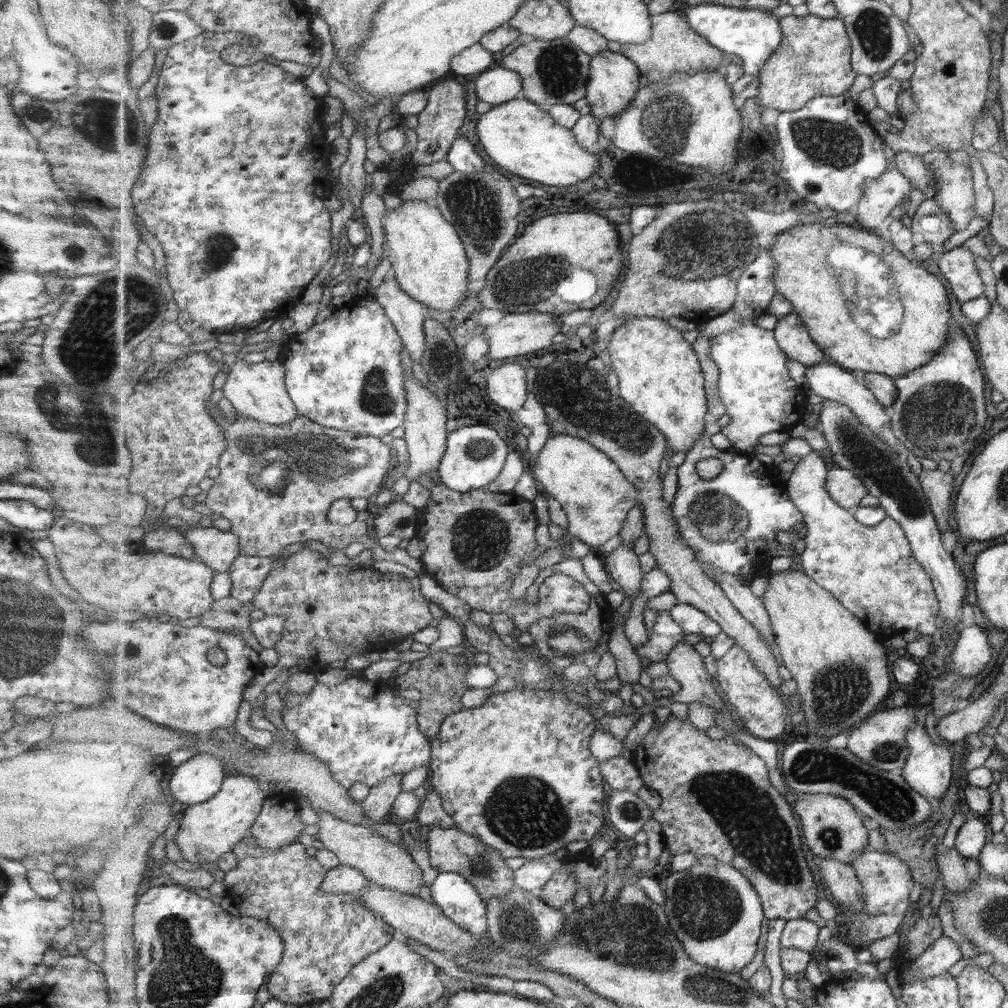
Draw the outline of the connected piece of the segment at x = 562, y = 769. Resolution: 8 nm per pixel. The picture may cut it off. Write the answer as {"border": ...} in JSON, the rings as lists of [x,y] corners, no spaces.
{"border":[[[519,685],[512,690],[490,694],[485,702],[481,704],[481,706],[468,709],[464,708],[461,712],[456,712],[451,716],[448,716],[441,725],[441,731],[437,733],[437,737],[430,739],[431,744],[433,744],[433,760],[428,766],[431,770],[428,787],[435,788],[437,791],[439,791],[439,795],[441,795],[441,798],[443,799],[443,806],[445,807],[445,810],[447,810],[447,812],[454,818],[457,827],[463,829],[463,831],[471,835],[481,837],[481,839],[485,841],[485,845],[497,848],[498,851],[501,851],[501,855],[503,855],[503,857],[519,858],[519,856],[522,856],[523,858],[531,859],[553,854],[555,850],[565,848],[569,842],[575,842],[575,840],[584,840],[588,842],[591,840],[591,838],[595,838],[595,836],[597,836],[597,832],[601,830],[601,826],[605,824],[605,810],[603,810],[603,808],[605,808],[605,802],[607,802],[609,798],[609,789],[605,784],[603,774],[601,774],[600,762],[597,760],[597,758],[595,758],[595,756],[593,756],[593,752],[591,752],[591,737],[593,737],[593,733],[595,733],[595,731],[597,731],[597,720],[595,720],[595,716],[589,712],[588,707],[583,703],[583,701],[574,702],[569,700],[565,692],[559,693],[555,692],[555,690],[551,692],[541,690],[536,687],[533,688],[532,686],[525,687]]]}

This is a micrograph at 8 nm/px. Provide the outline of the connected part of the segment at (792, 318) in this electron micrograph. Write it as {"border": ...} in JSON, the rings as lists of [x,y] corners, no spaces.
{"border":[[[777,294],[773,298],[768,314],[778,318],[773,331],[776,333],[780,347],[790,359],[800,362],[805,367],[815,366],[815,364],[829,360],[824,349],[813,340],[801,316],[794,312],[793,304],[783,294]]]}

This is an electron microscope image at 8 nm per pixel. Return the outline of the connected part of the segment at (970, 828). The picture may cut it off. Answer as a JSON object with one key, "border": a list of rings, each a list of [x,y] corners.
{"border":[[[970,815],[958,830],[955,847],[967,858],[979,858],[987,844],[987,824]]]}

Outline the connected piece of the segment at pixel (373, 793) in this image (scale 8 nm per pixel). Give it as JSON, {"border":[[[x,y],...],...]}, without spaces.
{"border":[[[401,773],[387,777],[370,790],[369,796],[362,805],[365,807],[365,815],[369,817],[371,823],[389,819],[397,797],[403,792],[404,775]]]}

